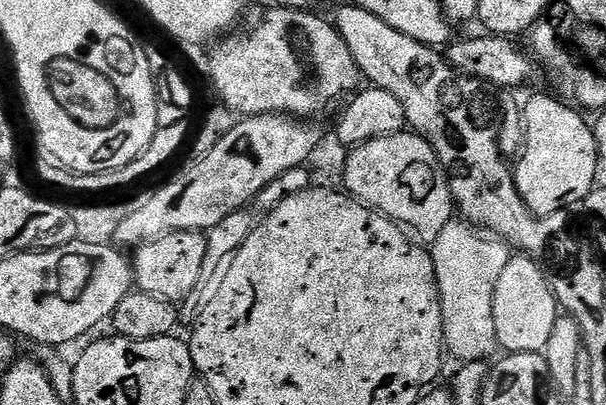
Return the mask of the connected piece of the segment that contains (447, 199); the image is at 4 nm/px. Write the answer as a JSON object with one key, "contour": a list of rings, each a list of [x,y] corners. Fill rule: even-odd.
{"contour":[[[413,133],[389,135],[353,148],[347,157],[344,187],[358,201],[370,199],[370,203],[378,203],[378,207],[386,207],[390,215],[398,215],[398,219],[406,223],[414,223],[414,227],[418,227],[418,231],[426,235],[426,245],[433,244],[434,239],[440,237],[440,229],[444,229],[444,225],[448,225],[456,215],[454,198],[450,195],[450,182],[446,180],[442,163],[438,160],[432,145],[428,145],[428,141],[421,135]]]}

